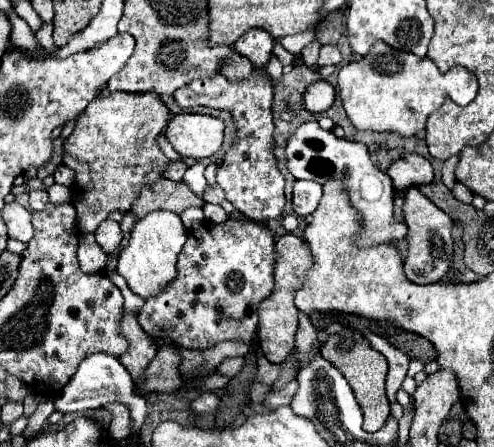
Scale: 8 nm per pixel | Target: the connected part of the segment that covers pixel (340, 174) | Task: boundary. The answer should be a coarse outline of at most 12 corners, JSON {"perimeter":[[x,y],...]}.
{"perimeter":[[302,122],[286,142],[298,180],[344,180],[370,246],[406,238],[394,186],[360,142]]}

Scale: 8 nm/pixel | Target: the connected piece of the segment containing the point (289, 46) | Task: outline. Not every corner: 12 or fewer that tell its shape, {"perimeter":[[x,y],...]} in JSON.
{"perimeter":[[314,32],[284,36],[278,42],[300,54],[314,40]]}

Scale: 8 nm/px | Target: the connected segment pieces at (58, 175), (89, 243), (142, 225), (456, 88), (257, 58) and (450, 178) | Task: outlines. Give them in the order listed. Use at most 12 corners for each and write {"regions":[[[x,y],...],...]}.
{"regions":[[[59,165],[53,173],[56,183],[70,187],[75,172]],[[82,234],[78,262],[82,272],[104,270],[108,256],[94,234]],[[178,214],[134,226],[116,272],[144,300],[178,276],[188,230]],[[378,42],[338,72],[354,128],[414,136],[446,98],[478,94],[464,66]],[[248,30],[234,50],[254,68],[272,56],[274,38],[266,30]],[[458,158],[444,162],[442,168],[442,182],[450,190],[456,184],[454,168],[458,164]]]}

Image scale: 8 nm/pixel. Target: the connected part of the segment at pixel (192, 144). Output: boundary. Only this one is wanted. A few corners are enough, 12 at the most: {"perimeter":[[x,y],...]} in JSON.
{"perimeter":[[176,114],[164,134],[182,156],[220,150],[224,120]]}

